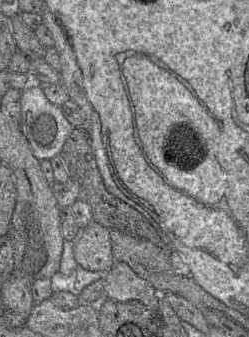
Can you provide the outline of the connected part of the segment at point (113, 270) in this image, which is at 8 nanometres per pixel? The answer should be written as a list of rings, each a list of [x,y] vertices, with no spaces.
[[[115,262],[114,265],[104,274],[105,279],[105,295],[108,299],[118,301],[118,302],[127,302],[131,300],[139,301],[153,311],[158,311],[159,308],[159,298],[158,293],[162,291],[157,291],[149,282],[140,278],[131,267],[125,262]]]

